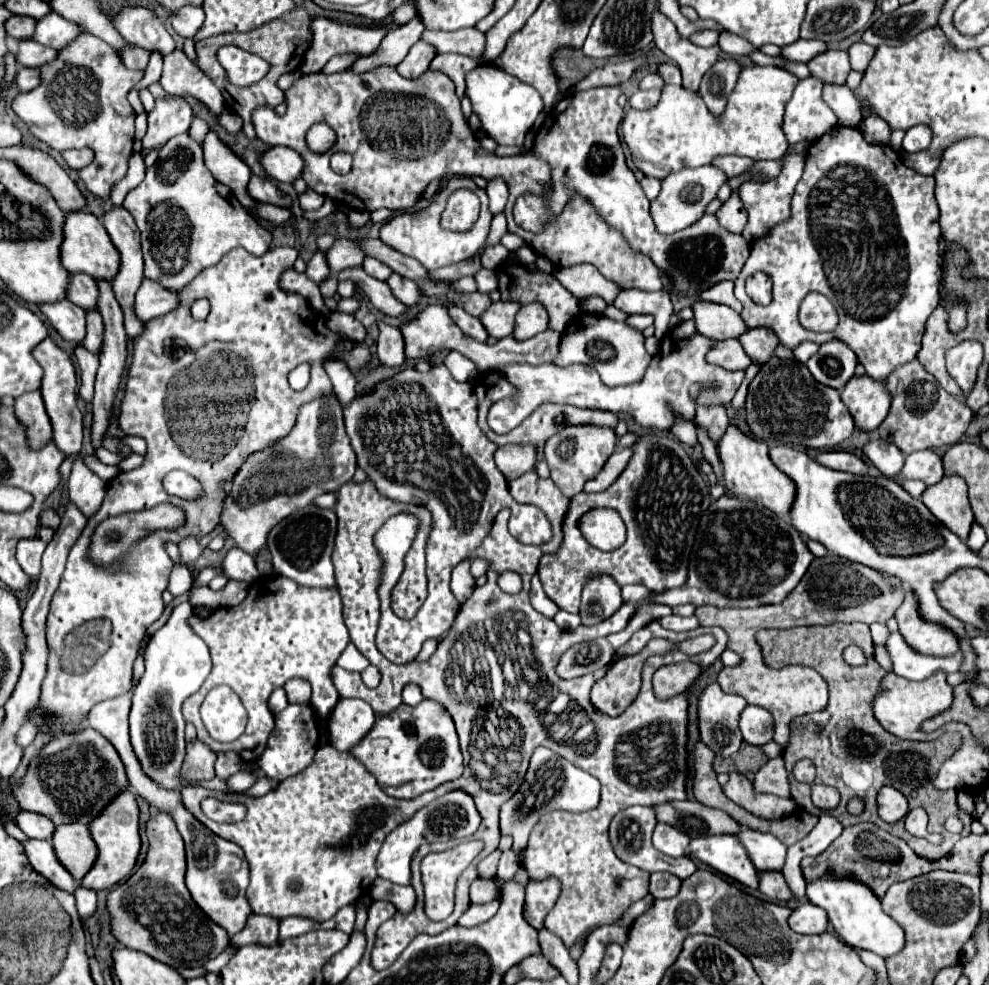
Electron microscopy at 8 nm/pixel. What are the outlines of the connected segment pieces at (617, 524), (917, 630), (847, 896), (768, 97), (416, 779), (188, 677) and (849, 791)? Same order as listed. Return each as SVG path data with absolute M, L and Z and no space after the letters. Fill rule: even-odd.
M610 508L593 509L579 521L579 530L595 548L611 551L626 540L626 527L617 511Z
M913 592L905 594L905 602L899 606L895 620L899 624L901 636L915 652L941 658L957 654L957 640L953 640L953 636L949 636L945 628L923 624L923 620L917 616L917 602L913 600Z
M825 874L819 880L807 884L807 900L827 910L831 926L849 946L871 950L879 956L893 956L899 952L899 948L903 948L903 928L881 910L881 900L867 884L849 876L839 878Z
M777 66L743 68L721 116L711 114L697 92L681 86L663 86L657 108L649 112L627 110L621 124L623 138L635 166L645 176L659 180L681 168L711 164L711 158L725 154L747 156L751 160L779 160L789 148L783 132L783 116L797 80L797 76Z
M427 698L417 706L401 704L385 716L375 716L373 728L349 752L365 764L383 792L393 798L415 798L463 774L453 718L443 704Z
M189 602L179 604L167 624L153 634L145 650L145 674L135 688L129 714L133 752L145 776L165 790L181 790L183 786L197 784L181 778L181 764L185 758L185 720L181 716L181 704L203 686L211 672L211 656L207 644L187 624L191 614L193 608Z
M861 622L853 624L829 624L829 626L801 626L801 628L789 628L789 630L759 630L757 632L757 644L761 646L763 660L769 668L783 668L787 664L801 664L801 666L811 666L817 670L827 686L829 686L829 704L821 712L805 714L799 716L791 722L791 738L789 744L783 750L783 760L785 768L789 770L789 786L791 786L791 798L809 814L823 814L821 808L813 806L811 802L811 786L801 784L793 778L791 770L797 760L809 758L817 766L817 778L815 784L827 784L839 790L841 802L835 810L829 810L831 816L835 816L843 826L853 826L859 822L877 822L879 828L887 830L893 836L903 838L919 856L937 860L945 856L953 844L967 836L971 818L961 814L963 820L963 832L961 834L949 834L943 830L943 822L951 814L959 814L957 808L957 794L955 790L935 790L931 780L937 774L939 766L961 746L961 735L943 734L933 740L933 742L909 742L909 740L899 740L897 736L889 734L883 730L883 726L875 720L871 712L871 698L873 694L879 692L879 682L885 676L885 670L877 664L873 658L873 640L869 634L869 626ZM855 644L863 650L867 662L865 666L849 666L843 660L843 650ZM883 786L893 786L897 788L907 800L909 808L921 806L929 814L929 832L939 832L943 834L943 842L939 846L929 844L925 838L915 838L911 836L905 828L891 828L889 824L881 822L877 818L877 802L875 796L879 788ZM851 798L863 798L865 810L859 816L853 816L845 810L845 804Z

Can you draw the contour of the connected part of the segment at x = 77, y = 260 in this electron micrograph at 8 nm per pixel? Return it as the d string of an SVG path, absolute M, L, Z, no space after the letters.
M85 210L65 212L63 242L61 242L59 256L61 256L61 266L69 272L85 272L89 276L105 278L105 280L111 280L113 272L117 272L117 252L107 236L101 220Z

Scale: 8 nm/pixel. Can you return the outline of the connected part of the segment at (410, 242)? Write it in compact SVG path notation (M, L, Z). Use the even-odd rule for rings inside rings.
M453 176L453 178L447 178L441 186L441 190L437 192L435 200L425 208L425 210L419 210L419 212L401 212L397 216L393 216L391 220L383 222L381 226L381 232L379 232L379 238L395 248L397 252L405 254L405 256L411 256L411 258L417 258L425 268L429 270L435 270L435 268L441 268L441 266L451 266L451 264L457 264L457 262L463 262L471 256L475 256L479 252L479 248L485 244L487 236L489 236L489 226L491 226L491 218L493 214L489 212L489 198L485 196L485 190L479 188L471 178L467 176ZM455 188L471 188L479 200L481 200L481 214L479 214L479 220L485 220L485 222L477 222L471 230L467 232L449 232L449 230L443 230L439 226L439 216L445 208L445 202L447 202L447 196L451 194L451 190Z

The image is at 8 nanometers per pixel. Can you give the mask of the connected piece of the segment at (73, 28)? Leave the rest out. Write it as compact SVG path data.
M49 12L47 16L37 20L33 40L37 40L43 46L61 50L65 44L69 44L69 40L75 40L77 34L79 34L79 26L75 22L69 22L63 16Z

